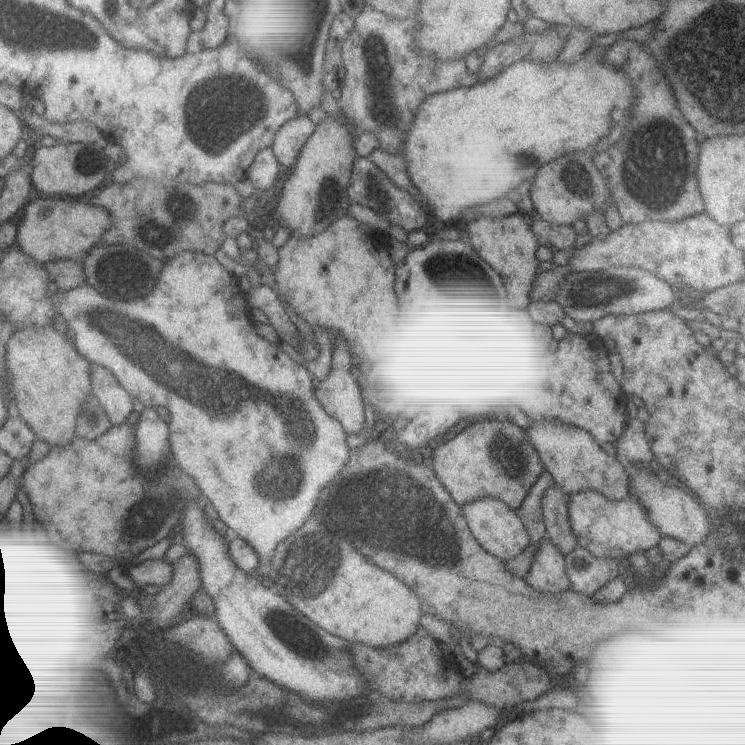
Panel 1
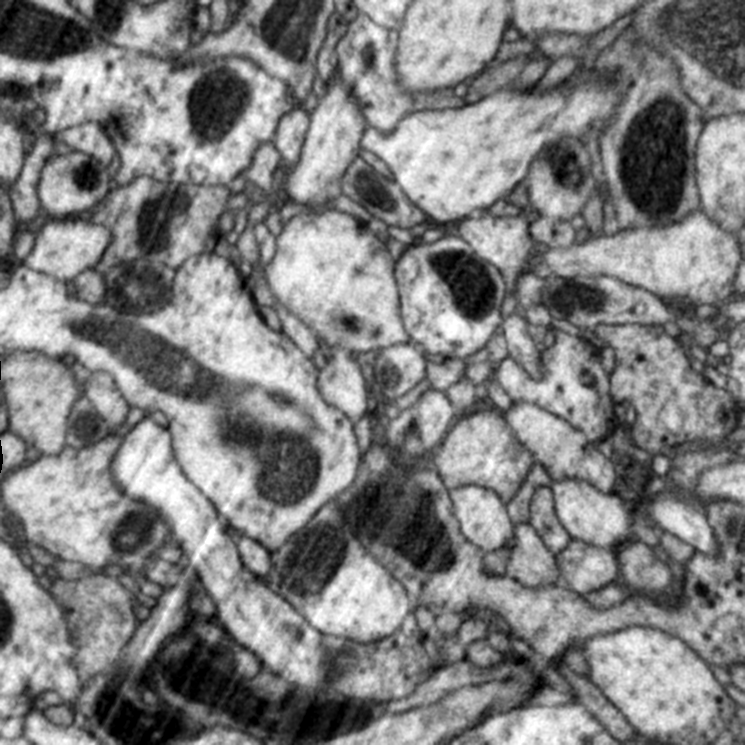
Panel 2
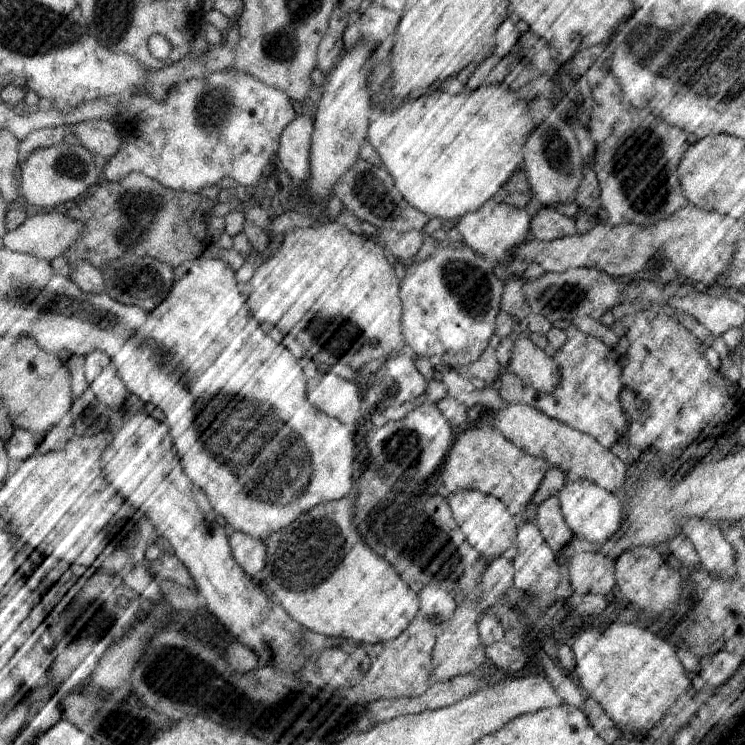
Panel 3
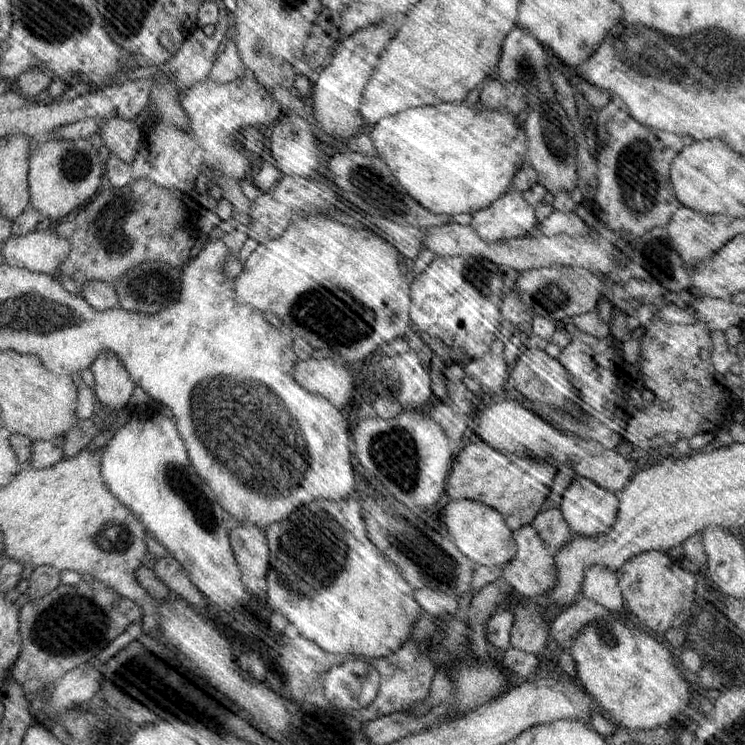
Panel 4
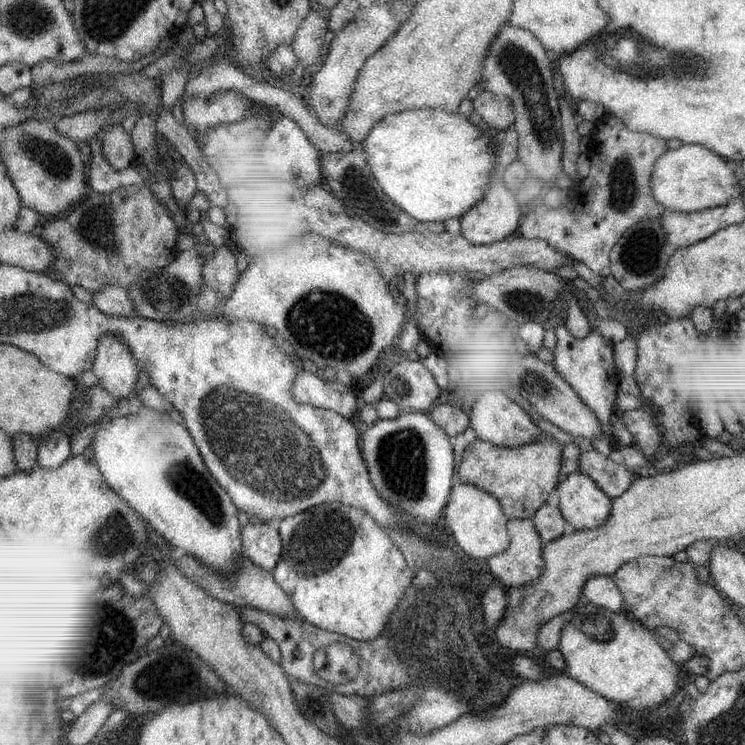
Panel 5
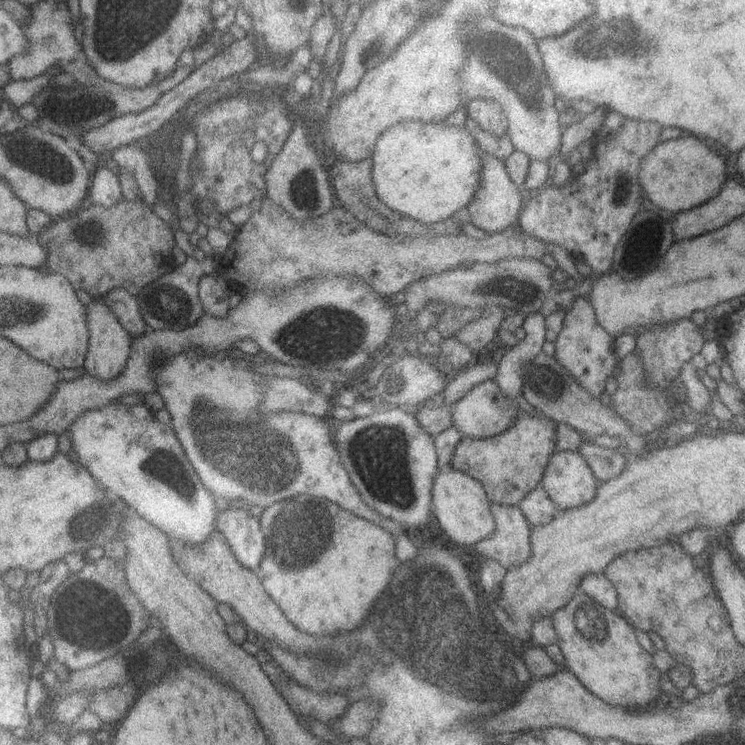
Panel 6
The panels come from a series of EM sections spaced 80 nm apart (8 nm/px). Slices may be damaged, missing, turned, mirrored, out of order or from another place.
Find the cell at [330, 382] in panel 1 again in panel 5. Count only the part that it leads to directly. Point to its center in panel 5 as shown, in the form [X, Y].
[331, 395]

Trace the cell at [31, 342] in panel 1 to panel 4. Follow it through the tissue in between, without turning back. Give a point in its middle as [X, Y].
[39, 404]

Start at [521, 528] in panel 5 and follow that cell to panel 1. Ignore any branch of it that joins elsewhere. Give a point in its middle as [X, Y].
[548, 575]

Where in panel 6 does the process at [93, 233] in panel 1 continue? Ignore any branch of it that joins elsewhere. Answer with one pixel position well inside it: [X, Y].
[8, 251]

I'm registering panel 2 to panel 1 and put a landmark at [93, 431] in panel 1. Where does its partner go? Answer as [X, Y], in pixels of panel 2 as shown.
[87, 440]

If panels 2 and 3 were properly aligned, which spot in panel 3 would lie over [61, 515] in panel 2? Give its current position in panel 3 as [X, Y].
[67, 510]

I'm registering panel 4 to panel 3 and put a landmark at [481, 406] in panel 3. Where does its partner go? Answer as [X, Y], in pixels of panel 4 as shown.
[484, 416]

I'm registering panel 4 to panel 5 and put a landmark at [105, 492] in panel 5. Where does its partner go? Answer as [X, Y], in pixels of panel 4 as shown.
[97, 491]

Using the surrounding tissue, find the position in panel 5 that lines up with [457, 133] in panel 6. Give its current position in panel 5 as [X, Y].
[459, 132]

